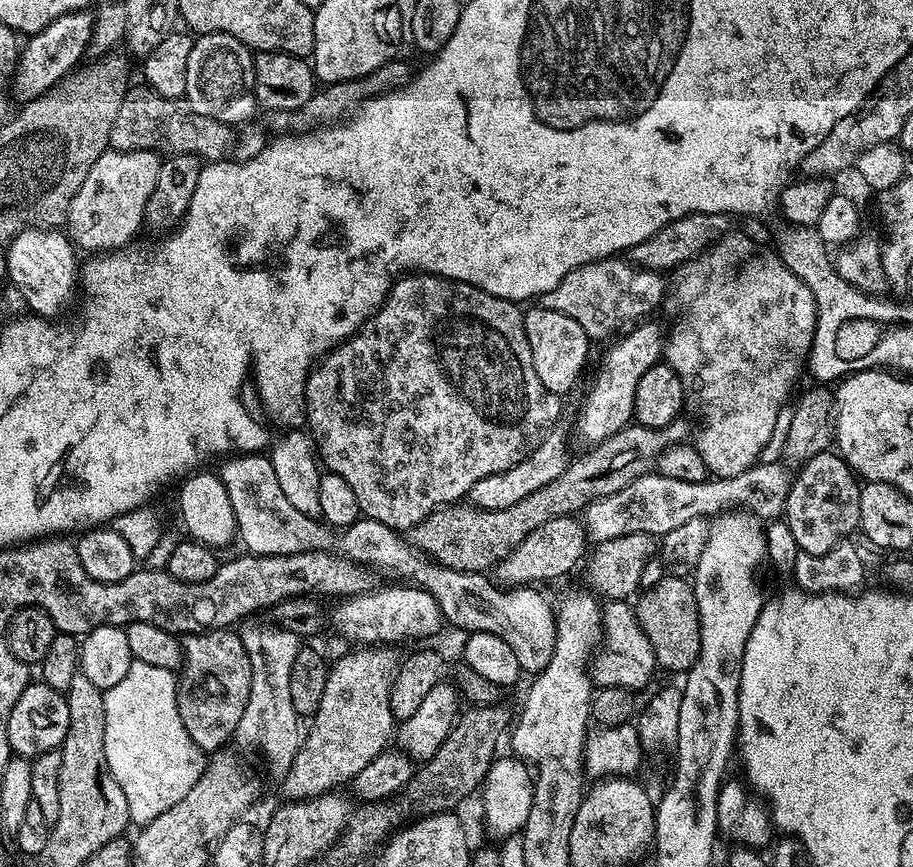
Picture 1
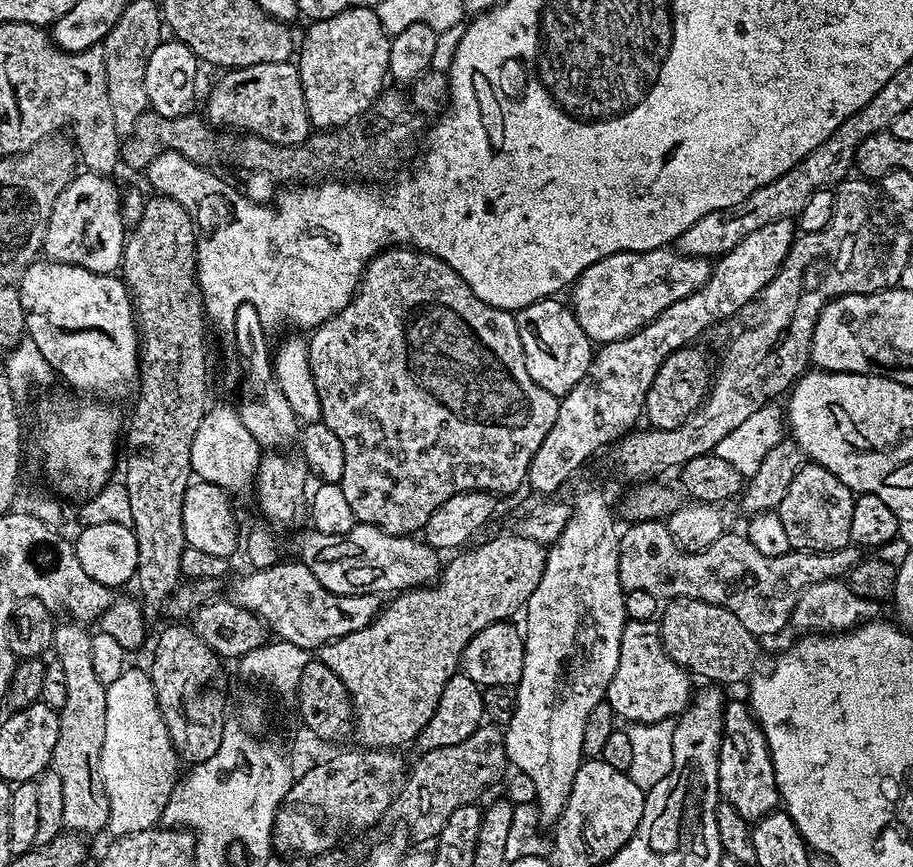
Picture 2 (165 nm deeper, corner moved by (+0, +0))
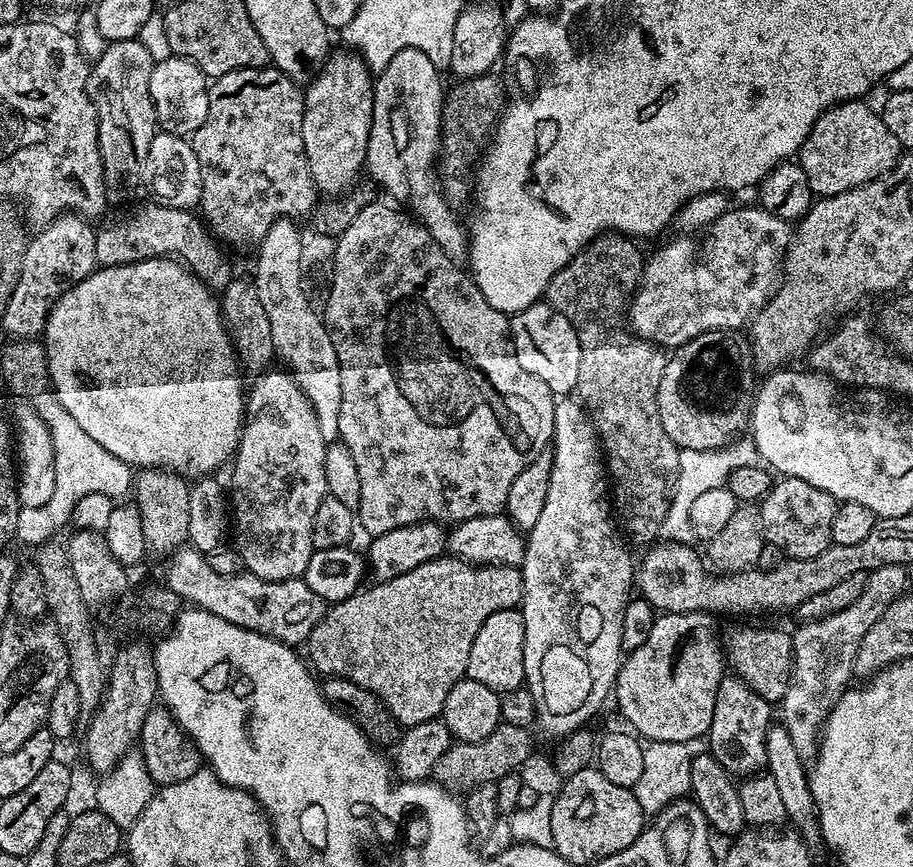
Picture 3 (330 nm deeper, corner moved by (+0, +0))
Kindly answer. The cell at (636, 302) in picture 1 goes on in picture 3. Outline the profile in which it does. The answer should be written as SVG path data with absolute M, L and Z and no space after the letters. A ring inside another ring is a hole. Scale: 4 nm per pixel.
M759 206L735 208L723 212L707 229L704 256L697 260L696 244L692 240L672 240L645 259L640 286L632 293L626 313L627 323L637 336L665 349L675 350L703 332L736 330L732 328L740 328L743 324L745 327L772 297L782 280L784 257L794 235L793 225Z

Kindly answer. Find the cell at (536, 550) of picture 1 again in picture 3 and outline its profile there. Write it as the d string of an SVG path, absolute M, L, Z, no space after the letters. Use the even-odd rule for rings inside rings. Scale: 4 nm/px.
M451 554L422 562L422 566L414 566L414 570L398 574L398 578L381 580L371 586L373 588L358 590L350 598L335 601L325 611L318 626L308 635L307 659L317 673L341 676L373 692L405 729L441 715L446 696L454 684L466 676L470 646L474 646L474 637L482 630L482 622L498 610L517 607L524 599L524 573L519 567L472 564Z

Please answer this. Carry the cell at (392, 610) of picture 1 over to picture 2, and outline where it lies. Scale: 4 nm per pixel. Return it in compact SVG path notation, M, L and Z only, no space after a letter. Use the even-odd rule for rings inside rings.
M277 562L269 568L258 568L249 573L249 576L242 577L233 586L230 592L232 601L258 614L279 639L294 642L294 646L302 646L309 650L319 650L346 634L354 634L354 630L370 626L370 622L382 607L379 595L343 596L326 590L326 586L322 586L318 578L314 578L311 570L299 562Z

